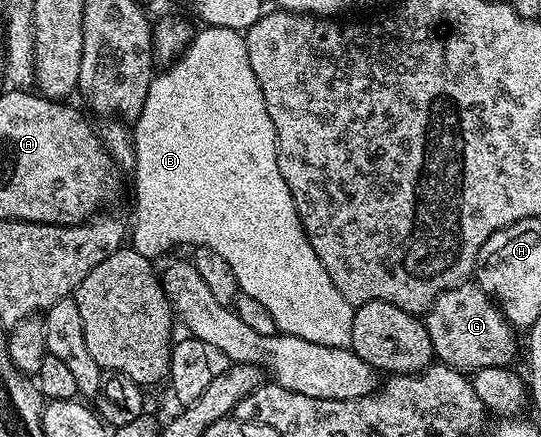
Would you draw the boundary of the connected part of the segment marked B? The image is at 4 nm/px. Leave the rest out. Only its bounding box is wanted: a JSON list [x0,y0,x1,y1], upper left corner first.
[129,27,355,348]

